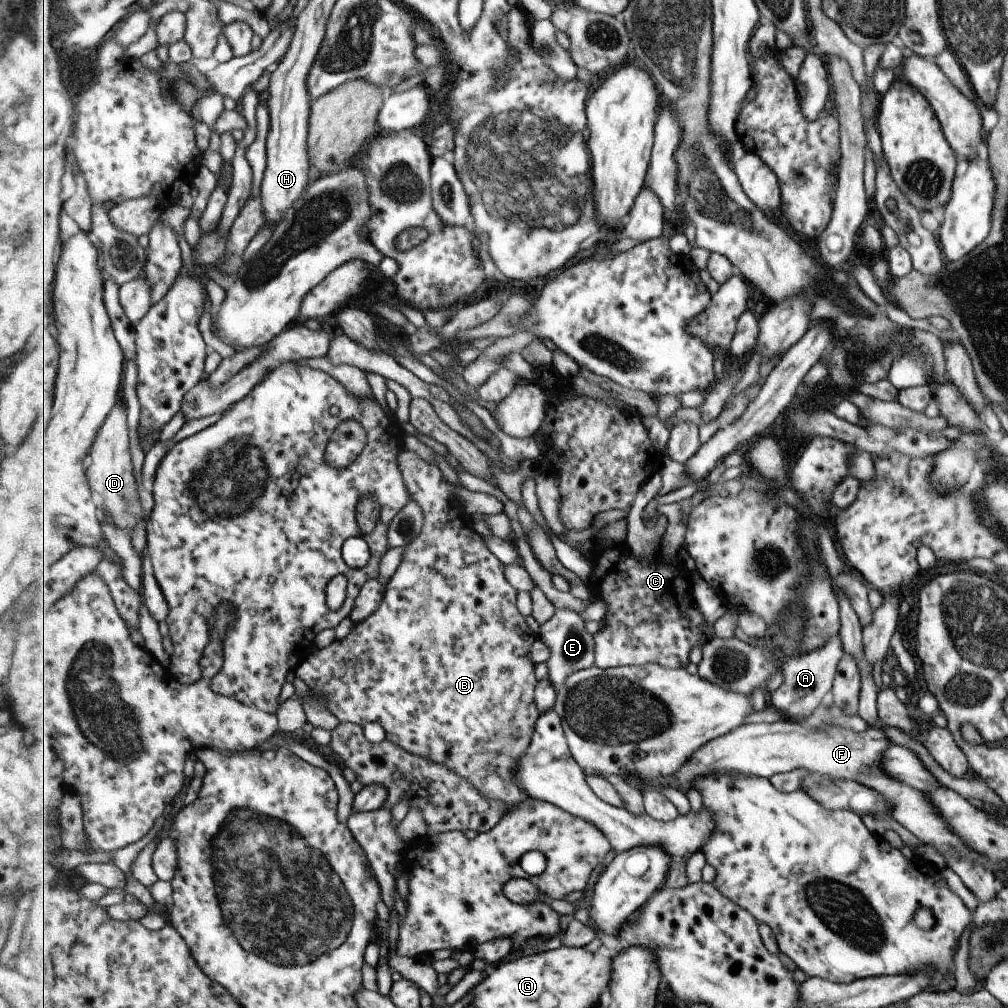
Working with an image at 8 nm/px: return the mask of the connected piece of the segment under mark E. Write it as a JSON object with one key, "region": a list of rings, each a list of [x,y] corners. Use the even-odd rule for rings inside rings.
{"region":[[[559,609],[555,616],[541,625],[539,638],[551,649],[552,655],[547,662],[549,670],[547,678],[559,688],[576,672],[591,668],[596,661],[596,642],[594,634],[589,634],[583,618],[577,612]]]}

